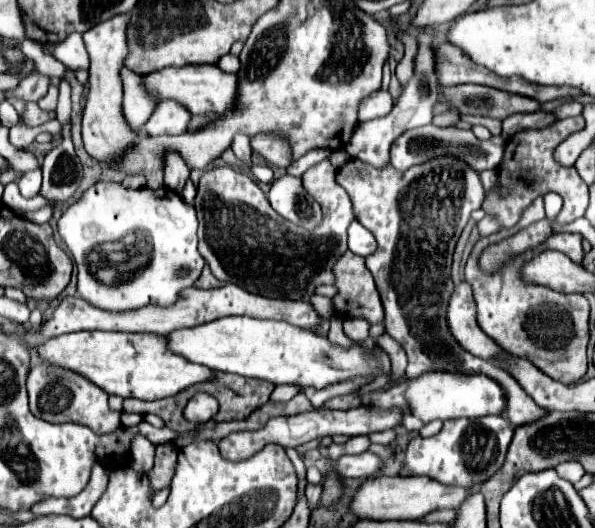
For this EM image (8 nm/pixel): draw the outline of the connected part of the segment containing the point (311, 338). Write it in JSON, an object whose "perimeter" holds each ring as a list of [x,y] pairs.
{"perimeter":[[[228,316],[194,328],[172,330],[166,334],[166,348],[212,370],[260,378],[274,384],[298,384],[302,388],[324,388],[326,384],[364,376],[380,368],[380,364],[370,358],[366,348],[354,346],[344,350],[340,346],[332,346],[328,338],[320,338],[292,324],[278,320],[256,320],[250,316]]]}

